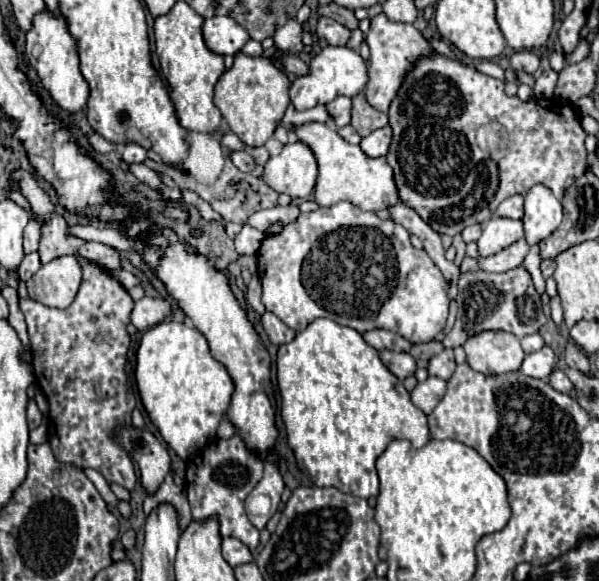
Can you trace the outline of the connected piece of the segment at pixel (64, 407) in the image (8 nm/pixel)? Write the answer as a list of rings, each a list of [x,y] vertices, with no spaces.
[[[75,256],[83,270],[81,288],[73,304],[65,310],[43,306],[31,298],[19,298],[19,308],[25,314],[29,326],[29,338],[33,348],[33,370],[35,378],[49,400],[49,444],[59,462],[77,464],[79,468],[93,468],[105,476],[109,484],[119,484],[127,490],[133,490],[137,476],[129,454],[115,444],[115,438],[109,436],[119,424],[131,426],[131,410],[135,408],[135,398],[127,390],[127,354],[131,348],[131,338],[127,334],[129,316],[133,310],[133,300],[127,290],[111,276],[109,270],[97,266],[95,262]]]

